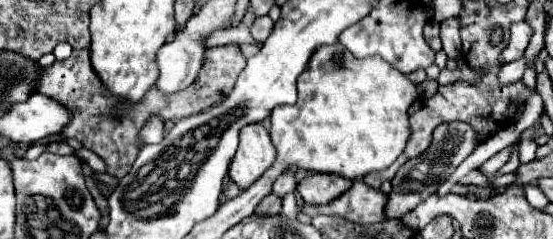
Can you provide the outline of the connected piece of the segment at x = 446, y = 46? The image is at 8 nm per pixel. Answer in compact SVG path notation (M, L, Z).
M449 18L441 24L441 42L443 50L449 58L457 58L461 54L461 38L459 38L459 22L457 18Z

